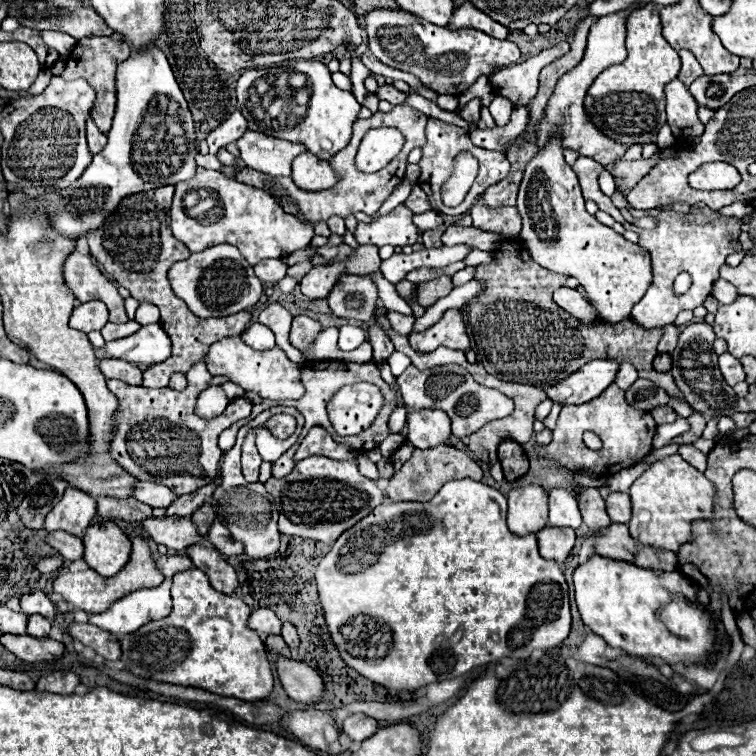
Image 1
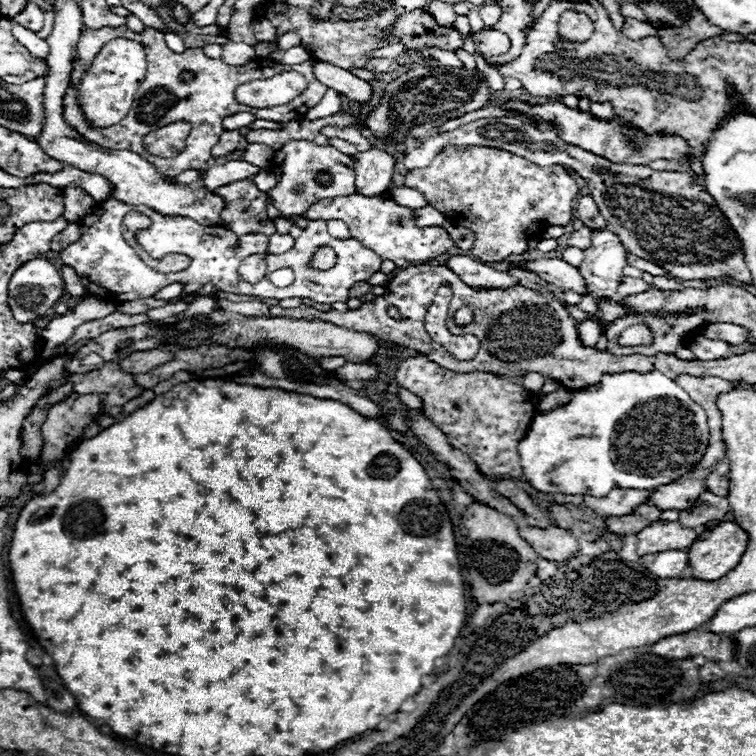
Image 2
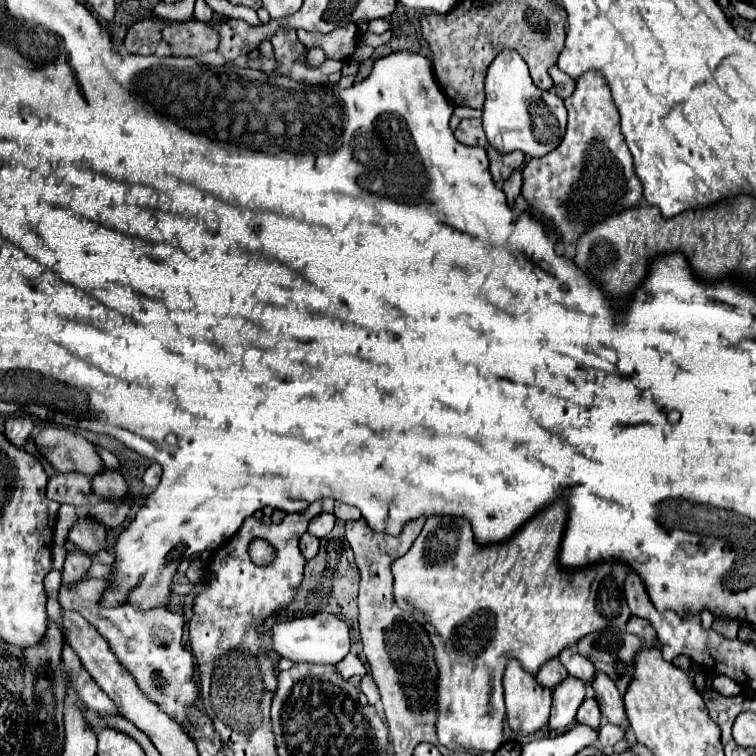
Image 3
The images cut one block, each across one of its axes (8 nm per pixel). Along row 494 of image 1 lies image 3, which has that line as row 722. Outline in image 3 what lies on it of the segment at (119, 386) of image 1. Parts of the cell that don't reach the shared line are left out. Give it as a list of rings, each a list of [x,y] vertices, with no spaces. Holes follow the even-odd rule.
[[[88,578],[72,588],[60,588],[60,604],[64,610],[80,612],[108,642],[112,652],[124,664],[124,668],[136,678],[138,688],[172,720],[184,722],[186,708],[198,702],[198,686],[192,678],[194,664],[192,654],[182,646],[184,618],[168,608],[140,610],[138,606],[124,602],[116,608],[102,608],[100,600],[108,588],[106,580]]]

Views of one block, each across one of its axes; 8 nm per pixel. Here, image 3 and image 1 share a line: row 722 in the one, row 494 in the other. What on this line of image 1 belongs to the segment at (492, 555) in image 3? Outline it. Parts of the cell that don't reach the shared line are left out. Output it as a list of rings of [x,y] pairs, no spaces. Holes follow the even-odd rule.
[[[470,478],[446,482],[440,492],[430,502],[392,502],[380,504],[372,514],[364,520],[348,528],[332,546],[332,550],[320,560],[316,566],[314,582],[318,588],[320,606],[324,612],[324,620],[332,642],[336,644],[342,660],[356,670],[360,676],[372,680],[374,684],[386,686],[390,690],[418,690],[432,682],[452,680],[468,674],[476,666],[484,666],[490,662],[498,662],[502,658],[528,658],[534,650],[554,648],[562,644],[570,632],[570,600],[568,600],[568,584],[560,566],[552,560],[544,560],[538,554],[536,536],[516,536],[506,528],[506,502],[500,492],[494,488],[474,482]]]

